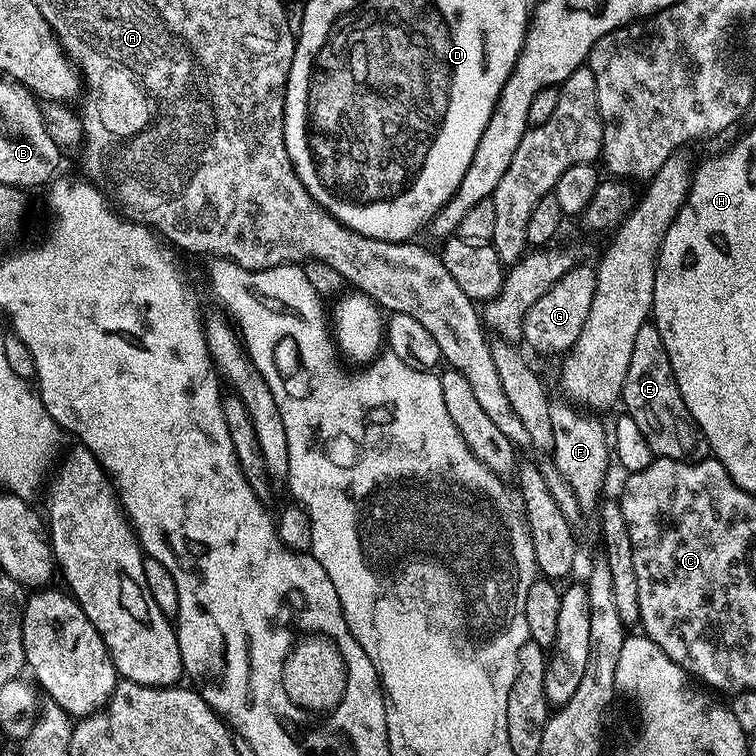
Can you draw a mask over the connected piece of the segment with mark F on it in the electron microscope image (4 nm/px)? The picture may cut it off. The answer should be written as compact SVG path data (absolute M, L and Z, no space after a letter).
M553 403L550 410L554 428L554 448L550 459L556 463L555 475L561 476L566 486L574 490L574 498L581 513L595 513L602 503L604 483L608 480L608 436L603 426L592 417L595 415L585 414L569 403L563 403Z

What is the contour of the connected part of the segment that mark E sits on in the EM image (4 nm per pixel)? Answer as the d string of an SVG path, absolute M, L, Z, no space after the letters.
M646 322L634 338L634 354L630 358L630 370L626 370L622 408L628 411L633 426L640 431L639 439L650 446L653 457L686 461L709 459L706 438L700 433L690 410L686 410L686 402L682 402L662 334L658 334L651 322Z

